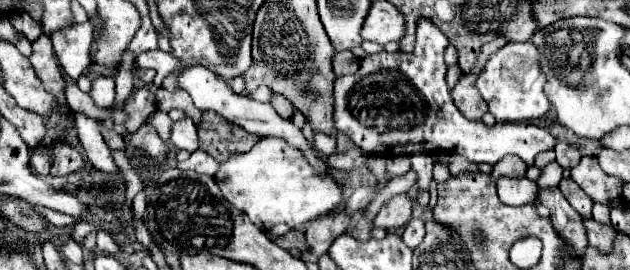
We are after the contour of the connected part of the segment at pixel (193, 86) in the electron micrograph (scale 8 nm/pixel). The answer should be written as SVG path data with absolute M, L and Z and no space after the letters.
M192 68L192 70L186 70L186 72L180 74L178 82L180 82L180 88L184 88L184 90L192 96L192 102L196 104L196 108L198 108L200 112L206 112L206 110L216 112L216 114L220 114L226 122L236 124L236 126L244 128L246 132L252 132L252 134L260 134L260 136L280 136L280 138L284 138L286 142L292 142L296 148L304 150L304 154L312 160L312 164L314 164L318 170L324 170L324 172L326 172L326 166L316 158L316 152L310 150L304 134L302 134L290 120L280 118L280 116L272 110L270 104L254 102L254 100L250 100L248 96L238 96L238 94L234 94L232 88L230 88L222 78L218 78L216 74L212 74L212 72L208 72L208 70L194 70L194 68Z

